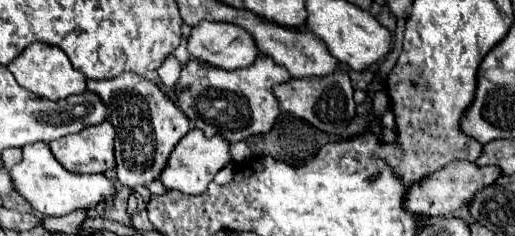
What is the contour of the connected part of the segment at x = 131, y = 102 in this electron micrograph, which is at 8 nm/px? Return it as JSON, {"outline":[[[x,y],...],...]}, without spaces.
{"outline":[[[120,74],[110,80],[88,80],[86,86],[88,90],[104,98],[104,104],[110,108],[108,120],[116,128],[116,178],[130,190],[134,190],[136,186],[146,186],[154,182],[166,168],[174,146],[188,134],[190,120],[186,120],[184,112],[176,108],[176,104],[170,102],[170,98],[156,84],[148,82],[144,76],[138,76],[138,74]]]}

